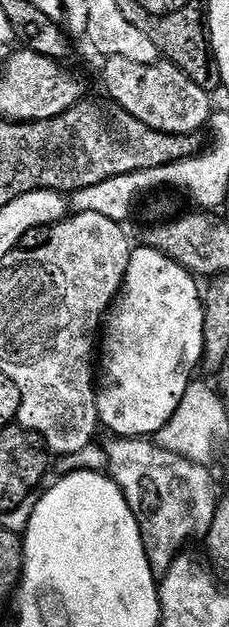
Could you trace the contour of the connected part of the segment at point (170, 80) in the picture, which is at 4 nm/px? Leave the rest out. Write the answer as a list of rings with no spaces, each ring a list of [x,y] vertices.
[[[165,59],[152,63],[149,65],[149,71],[145,73],[145,77],[139,77],[139,79],[145,79],[145,85],[143,85],[143,81],[137,81],[141,101],[131,103],[132,117],[137,118],[138,121],[155,130],[171,134],[196,133],[210,122],[213,114],[210,94],[204,89],[196,87],[189,77],[171,61]]]

